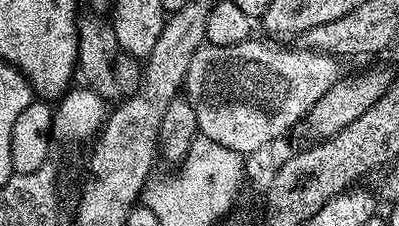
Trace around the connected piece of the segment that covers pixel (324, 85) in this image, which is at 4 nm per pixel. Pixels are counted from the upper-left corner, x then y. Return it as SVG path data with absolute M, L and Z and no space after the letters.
M257 38L231 46L215 46L208 42L195 50L191 66L187 66L184 95L198 111L200 135L242 154L257 152L272 140L288 133L331 90L339 80L341 68L336 59L325 52L310 52L300 46L268 48Z

